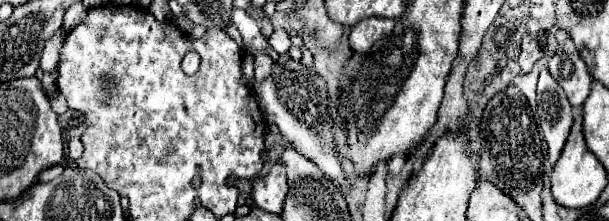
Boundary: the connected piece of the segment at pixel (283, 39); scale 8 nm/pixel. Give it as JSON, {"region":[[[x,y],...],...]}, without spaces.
{"region":[[[274,30],[272,36],[268,38],[270,46],[278,52],[278,54],[288,54],[290,46],[292,46],[292,40],[290,40],[290,34],[286,30]]]}

